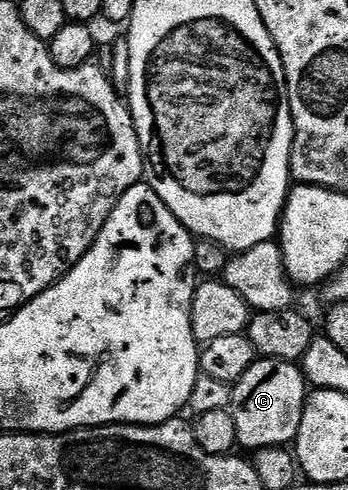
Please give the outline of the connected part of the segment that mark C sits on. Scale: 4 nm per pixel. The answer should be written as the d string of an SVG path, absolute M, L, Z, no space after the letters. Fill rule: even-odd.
M268 357L256 359L231 390L231 414L237 423L237 439L248 451L292 444L301 427L301 415L309 396L307 380L296 362Z

